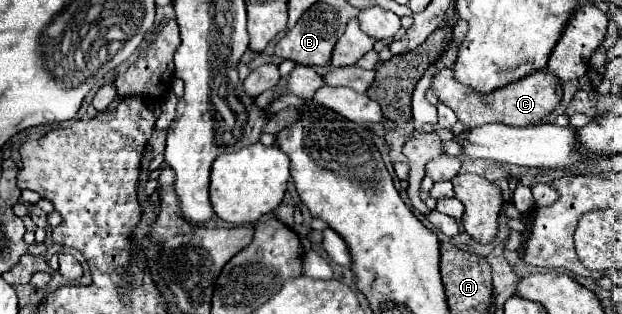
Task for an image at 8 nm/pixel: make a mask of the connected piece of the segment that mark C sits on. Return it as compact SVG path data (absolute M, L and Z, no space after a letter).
M445 67L433 77L431 91L439 99L439 103L445 103L447 107L451 107L455 111L455 115L467 129L475 127L475 125L479 127L485 123L507 123L507 125L515 125L515 127L537 125L537 123L541 123L543 117L553 113L557 103L563 99L561 81L555 75L551 75L549 71L531 73L529 77L523 77L511 85L505 85L489 95L479 95L473 89L459 85L457 79L453 77L453 69Z

